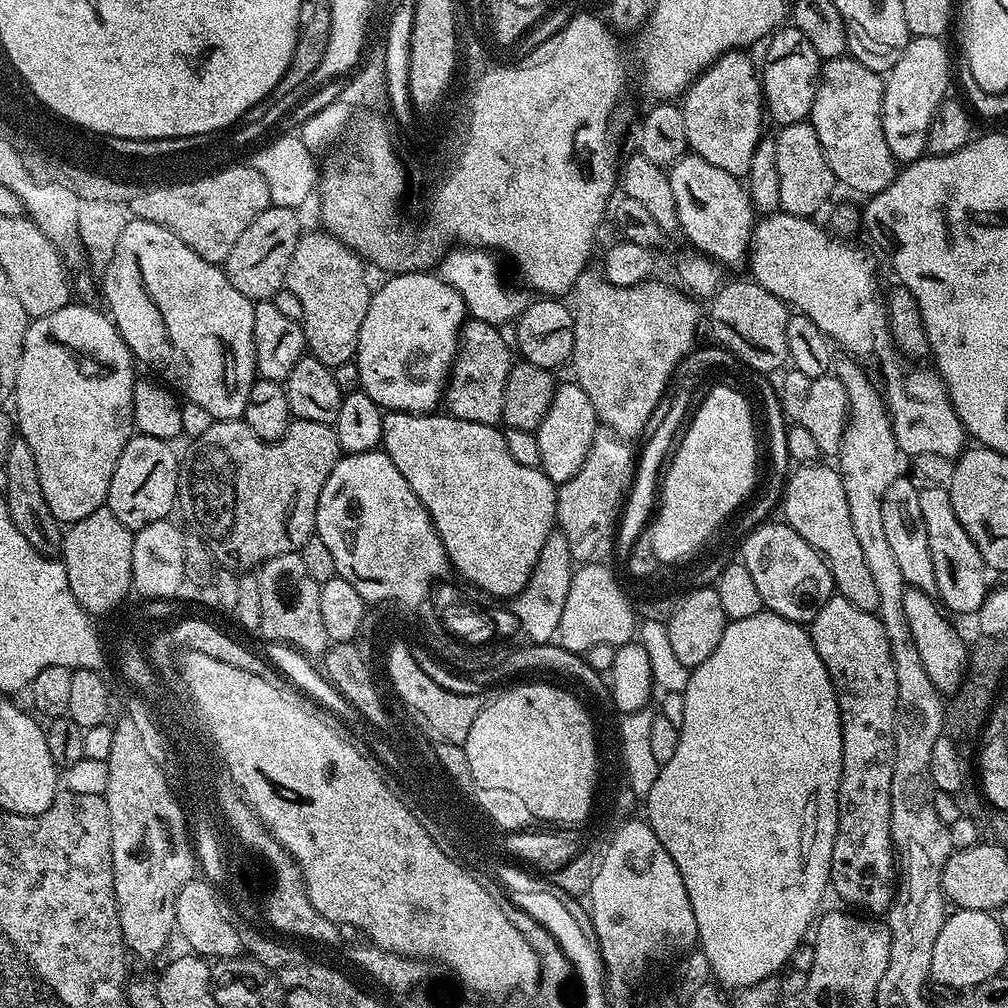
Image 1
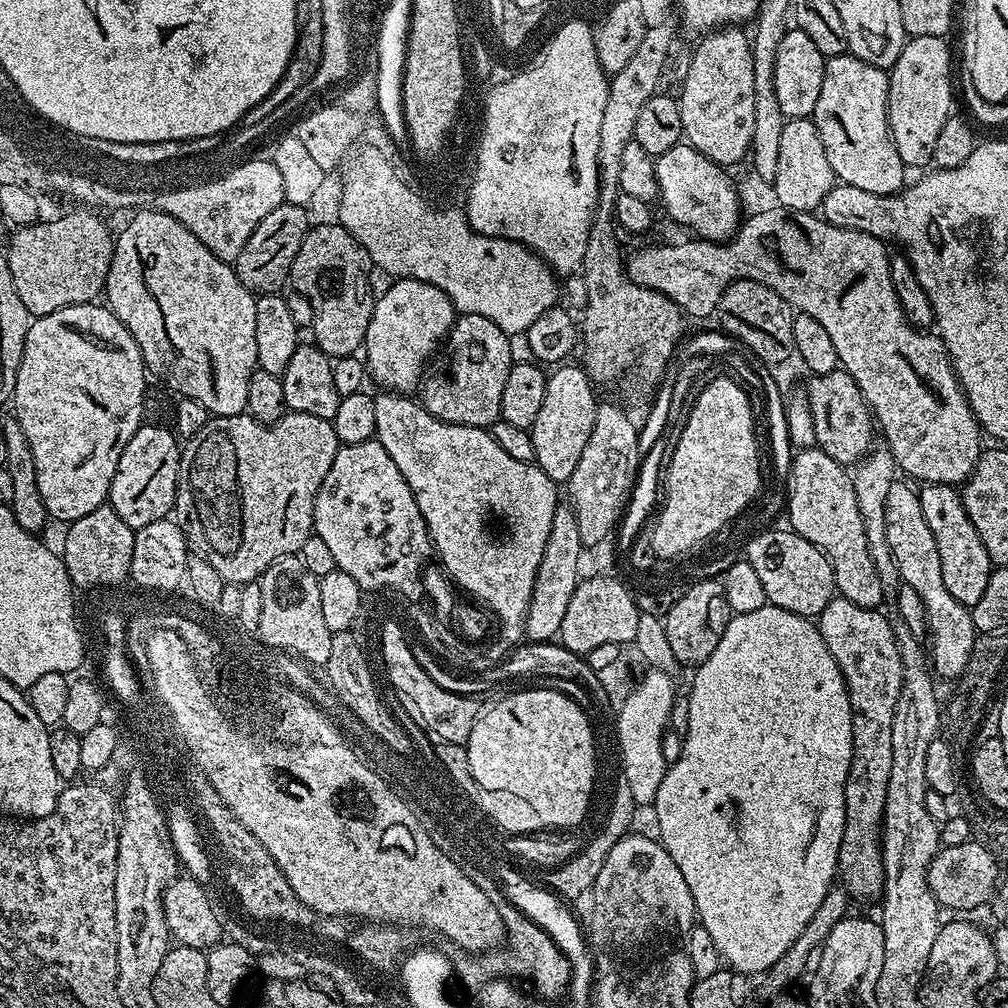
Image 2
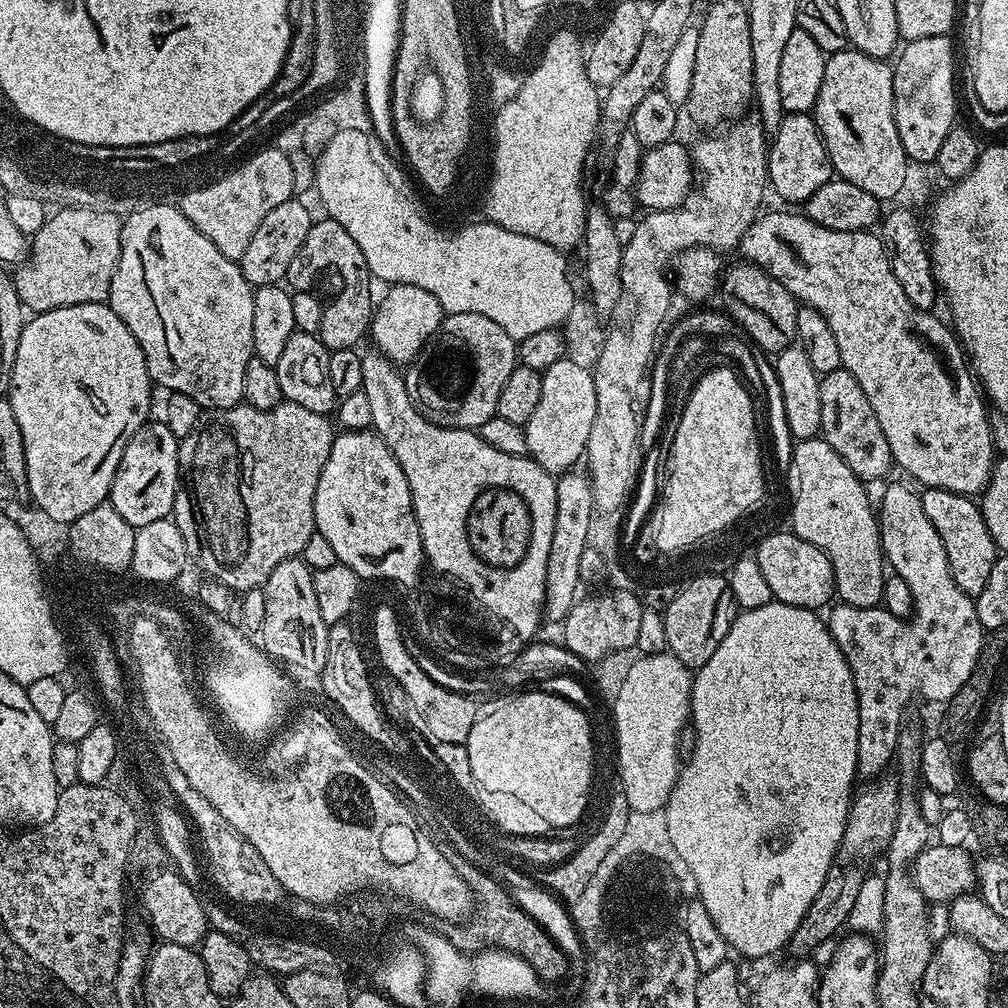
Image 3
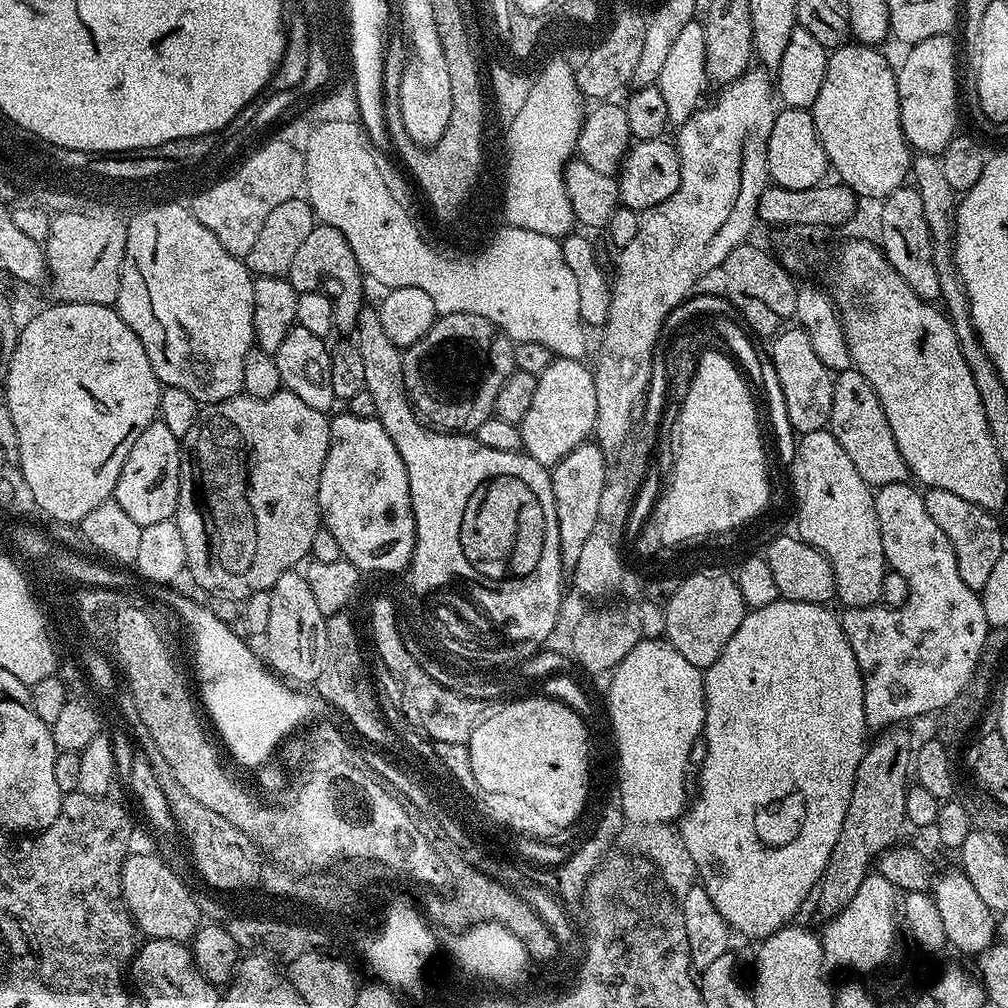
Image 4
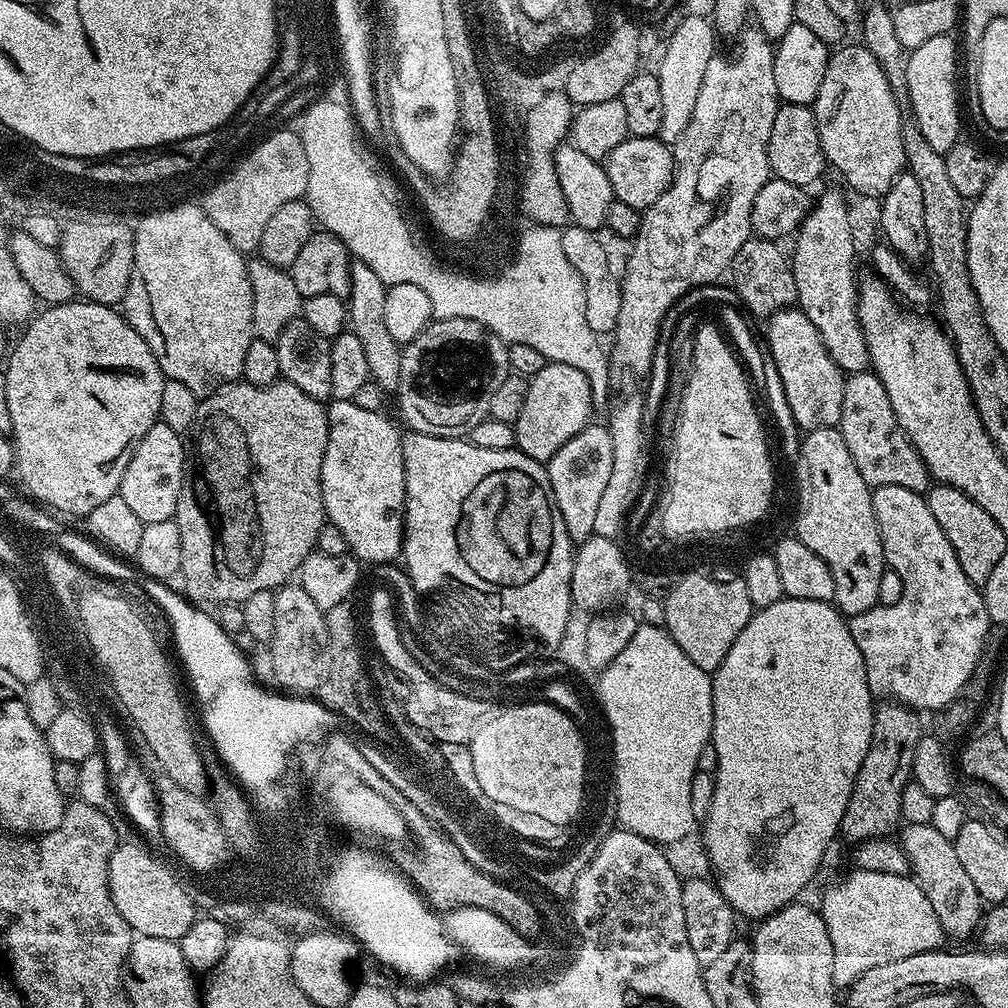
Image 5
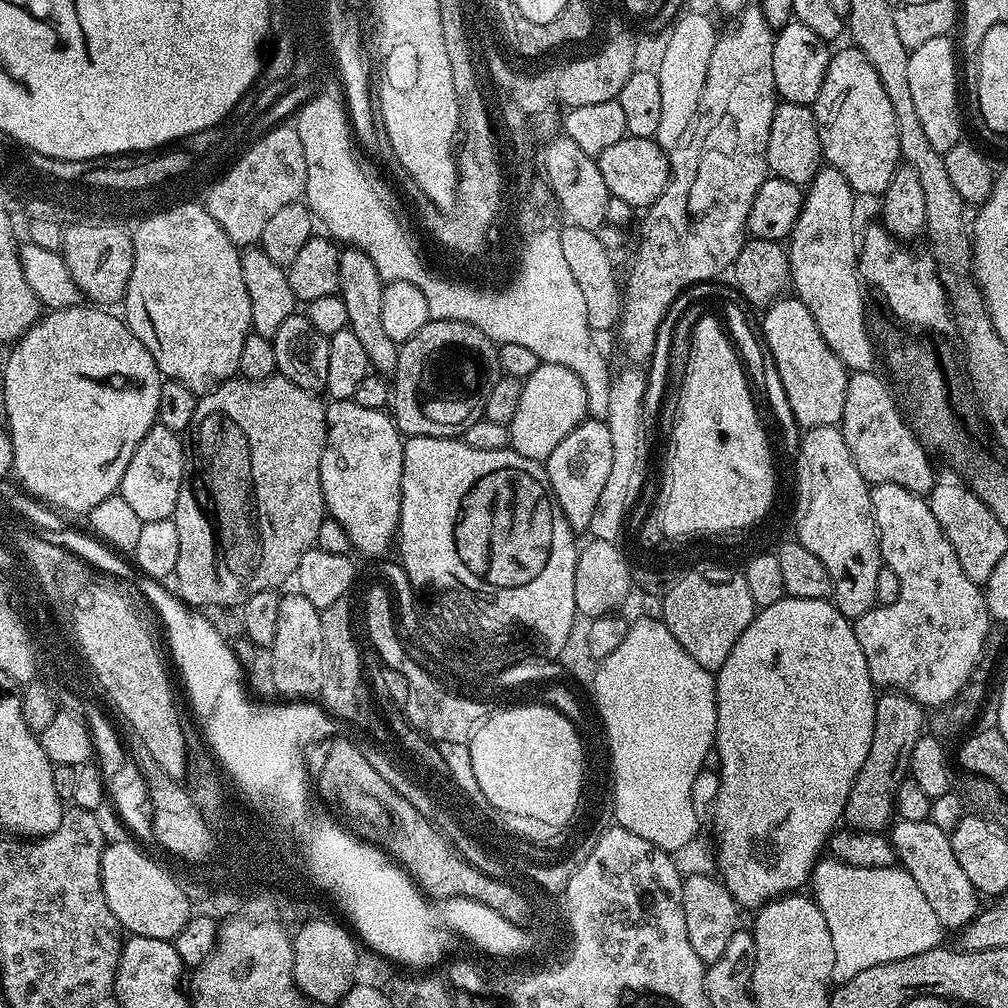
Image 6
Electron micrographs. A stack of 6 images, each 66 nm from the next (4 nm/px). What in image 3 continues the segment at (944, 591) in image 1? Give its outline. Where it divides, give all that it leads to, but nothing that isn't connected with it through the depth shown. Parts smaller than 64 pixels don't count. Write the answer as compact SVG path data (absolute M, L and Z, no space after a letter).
M924 488L920 492L920 501L922 510L926 510L926 518L934 522L934 530L938 530L938 538L942 538L942 546L946 546L946 562L950 562L950 574L958 590L973 598L982 594L990 578L990 570L994 570L998 549L990 530L986 530L979 503L971 496L941 488Z

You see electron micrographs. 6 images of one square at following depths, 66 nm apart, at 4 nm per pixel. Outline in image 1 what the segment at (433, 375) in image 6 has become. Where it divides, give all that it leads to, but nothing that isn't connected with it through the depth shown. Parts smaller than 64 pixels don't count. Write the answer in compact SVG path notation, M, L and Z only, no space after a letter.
M469 319L460 329L460 348L456 352L456 363L452 366L443 399L447 415L479 424L499 425L503 421L506 378L512 369L514 357L513 349L510 344L508 349L500 332L503 331L497 325L474 319Z

